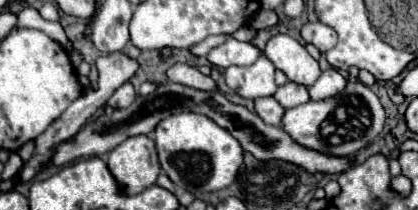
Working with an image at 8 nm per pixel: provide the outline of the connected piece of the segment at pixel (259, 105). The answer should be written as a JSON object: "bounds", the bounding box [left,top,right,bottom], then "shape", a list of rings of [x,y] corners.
{"bounds":[255,96,285,126],"shape":[[[273,96],[269,98],[257,98],[255,102],[255,114],[261,116],[261,120],[265,120],[265,124],[273,124],[279,126],[285,108],[281,104],[277,104],[277,100]]]}

